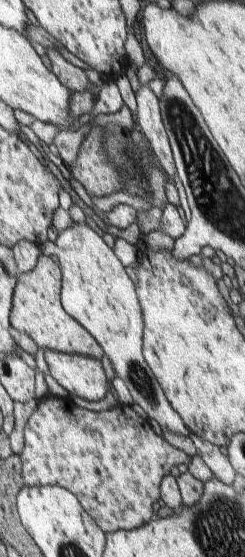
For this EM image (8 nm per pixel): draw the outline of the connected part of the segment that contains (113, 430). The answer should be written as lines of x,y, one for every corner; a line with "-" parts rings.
49,395
41,400
29,416
23,430
25,444
21,454
25,485
61,485
79,497
87,512
108,534
131,530
147,524
158,514
153,513
155,502
162,498
162,482
177,464
189,464
191,457
173,448
158,436
148,418
135,406
117,404
112,409
95,412
77,407
70,398

